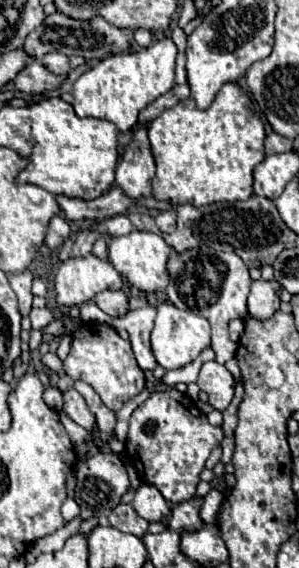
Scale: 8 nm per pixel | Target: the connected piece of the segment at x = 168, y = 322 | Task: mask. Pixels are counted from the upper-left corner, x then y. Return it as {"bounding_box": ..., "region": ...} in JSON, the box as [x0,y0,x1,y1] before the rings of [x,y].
{"bounding_box":[151,302,211,370],"region":[[[163,302],[157,306],[157,318],[155,318],[155,328],[151,332],[151,346],[153,354],[165,370],[175,370],[181,368],[189,362],[193,362],[203,348],[211,344],[211,334],[209,334],[209,322],[203,316],[197,316],[193,312],[185,312],[175,308],[169,302]]]}

